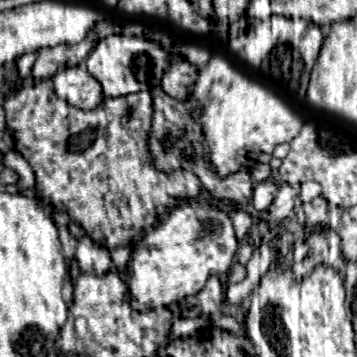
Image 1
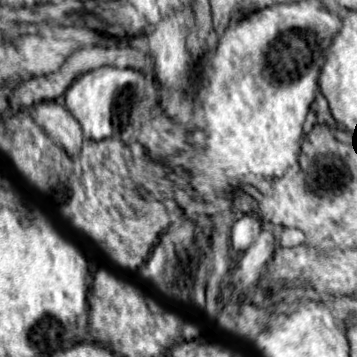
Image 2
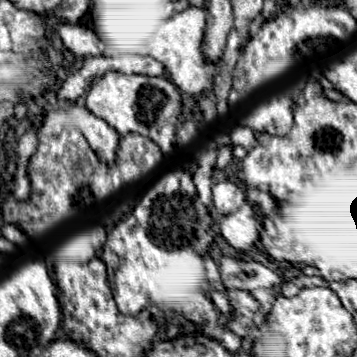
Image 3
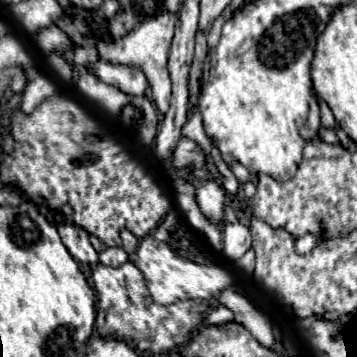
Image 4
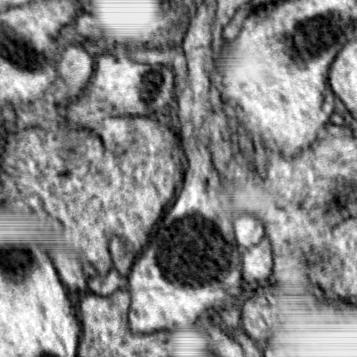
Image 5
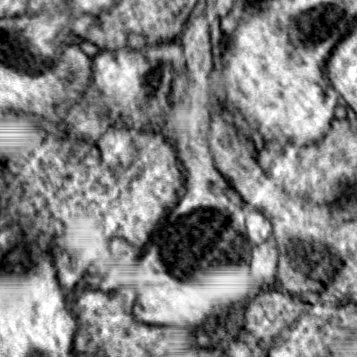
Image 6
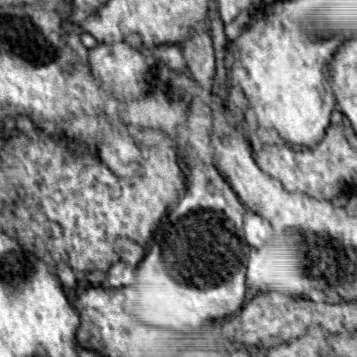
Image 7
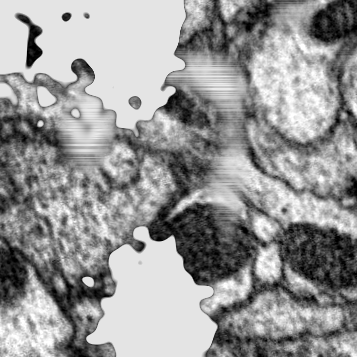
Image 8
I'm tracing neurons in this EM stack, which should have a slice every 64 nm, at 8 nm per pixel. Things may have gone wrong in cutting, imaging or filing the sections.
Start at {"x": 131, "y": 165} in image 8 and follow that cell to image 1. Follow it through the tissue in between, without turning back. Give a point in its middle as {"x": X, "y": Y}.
{"x": 75, "y": 84}

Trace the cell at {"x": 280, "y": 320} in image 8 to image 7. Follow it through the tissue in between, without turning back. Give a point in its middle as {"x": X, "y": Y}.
{"x": 272, "y": 320}

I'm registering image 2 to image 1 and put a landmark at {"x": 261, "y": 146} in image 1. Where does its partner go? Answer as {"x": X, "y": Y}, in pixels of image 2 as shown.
{"x": 251, "y": 180}

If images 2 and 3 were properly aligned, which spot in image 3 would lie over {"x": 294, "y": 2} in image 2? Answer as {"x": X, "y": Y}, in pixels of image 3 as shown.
{"x": 305, "y": 11}

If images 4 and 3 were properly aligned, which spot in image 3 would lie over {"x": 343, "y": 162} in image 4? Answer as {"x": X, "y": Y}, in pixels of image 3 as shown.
{"x": 336, "y": 116}

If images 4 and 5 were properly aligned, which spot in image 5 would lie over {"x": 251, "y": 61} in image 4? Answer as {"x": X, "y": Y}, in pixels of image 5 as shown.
{"x": 272, "y": 57}

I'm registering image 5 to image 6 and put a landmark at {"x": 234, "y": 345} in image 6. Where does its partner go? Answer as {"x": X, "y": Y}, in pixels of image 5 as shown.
{"x": 229, "y": 346}

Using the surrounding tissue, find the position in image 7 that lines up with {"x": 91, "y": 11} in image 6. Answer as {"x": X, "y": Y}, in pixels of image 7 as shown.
{"x": 91, "y": 2}

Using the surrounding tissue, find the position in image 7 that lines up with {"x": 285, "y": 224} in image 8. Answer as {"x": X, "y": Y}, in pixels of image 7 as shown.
{"x": 278, "y": 227}

